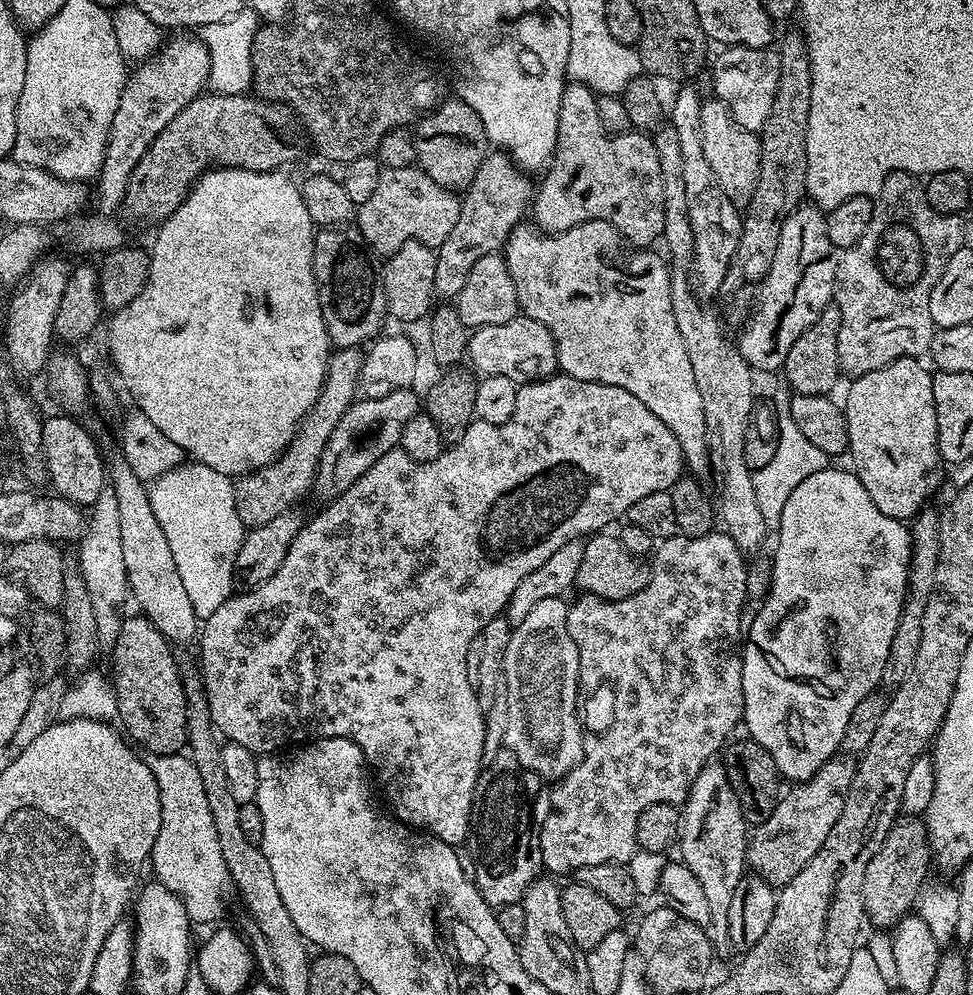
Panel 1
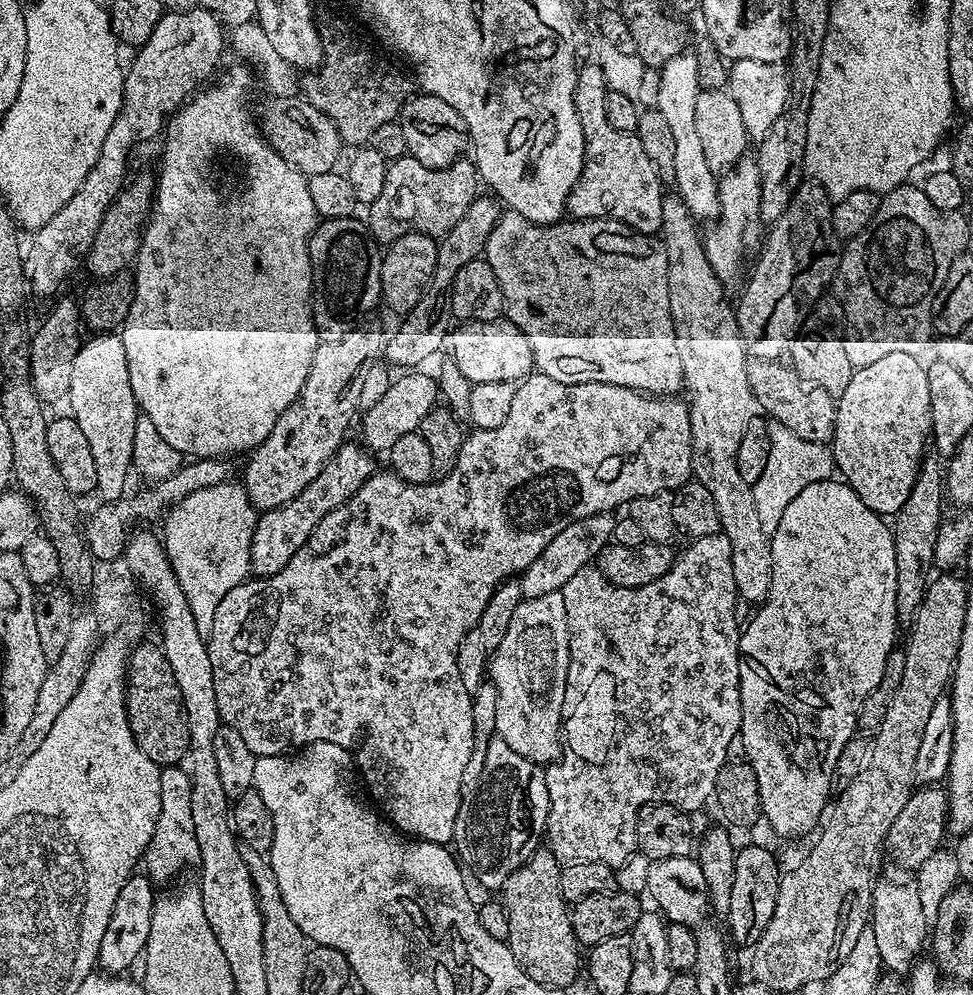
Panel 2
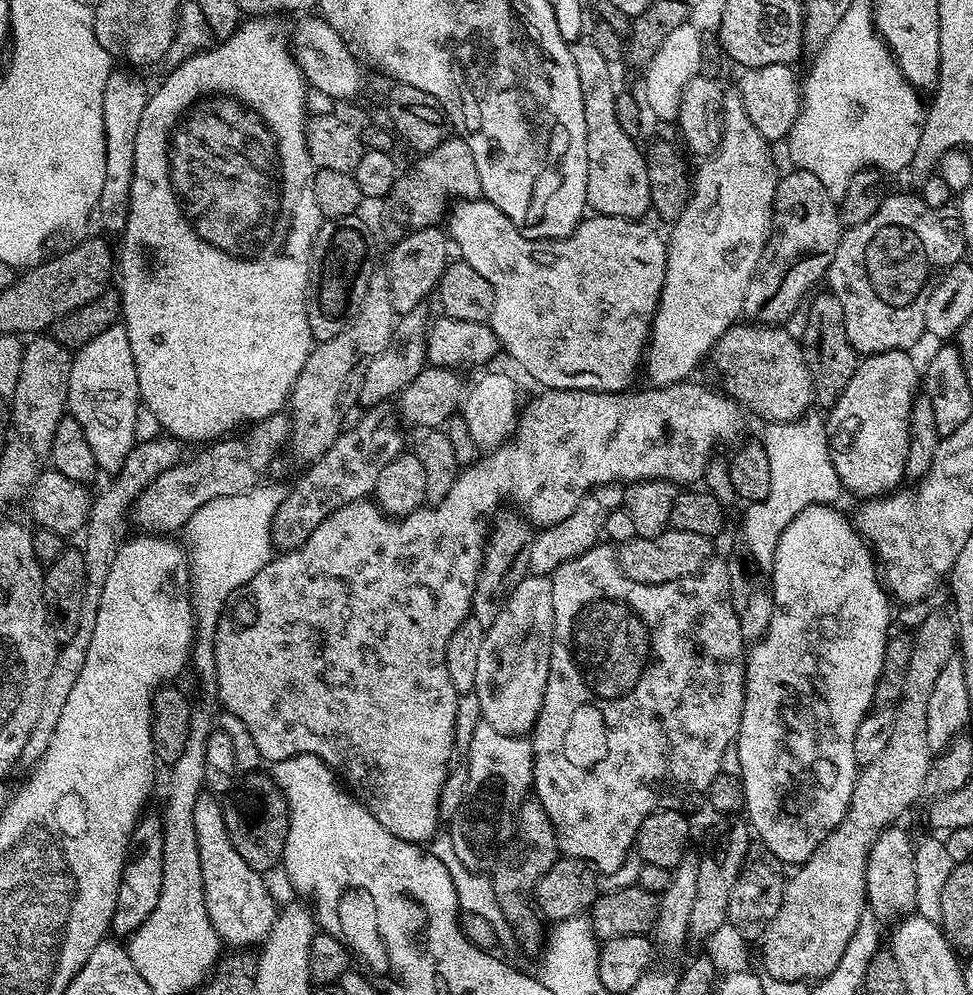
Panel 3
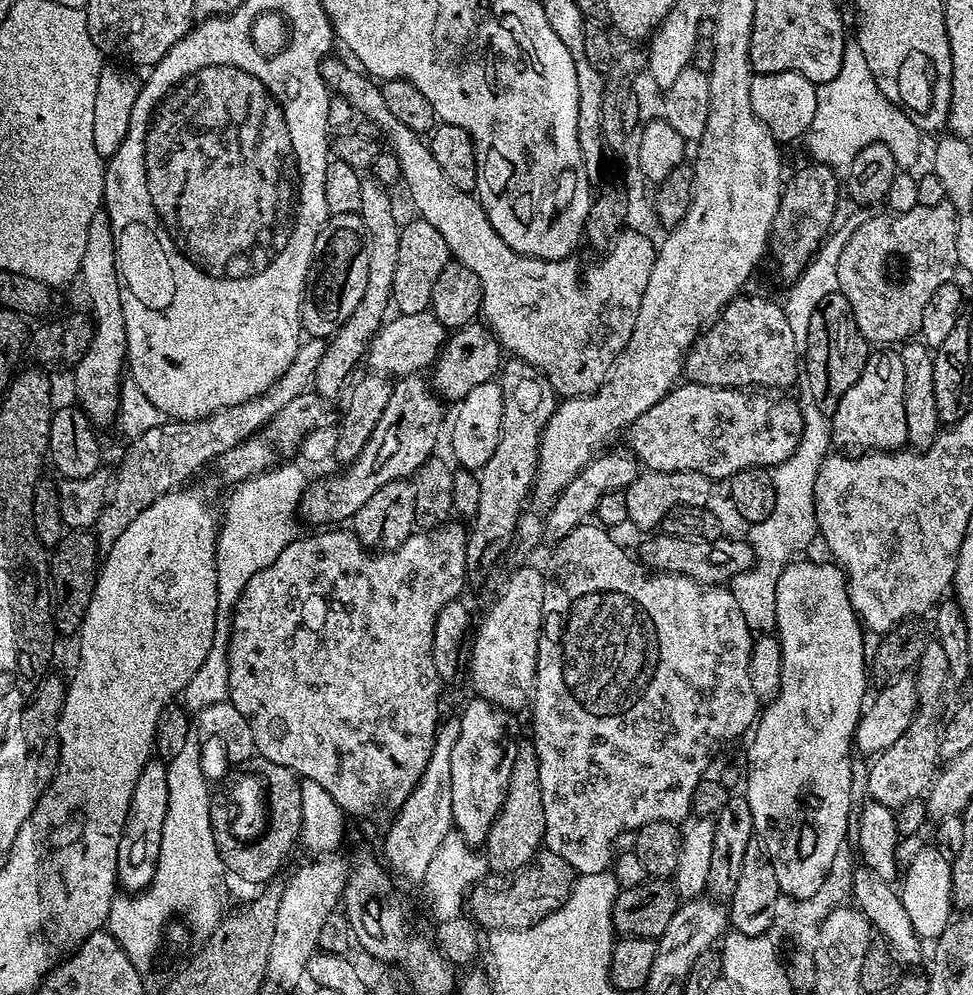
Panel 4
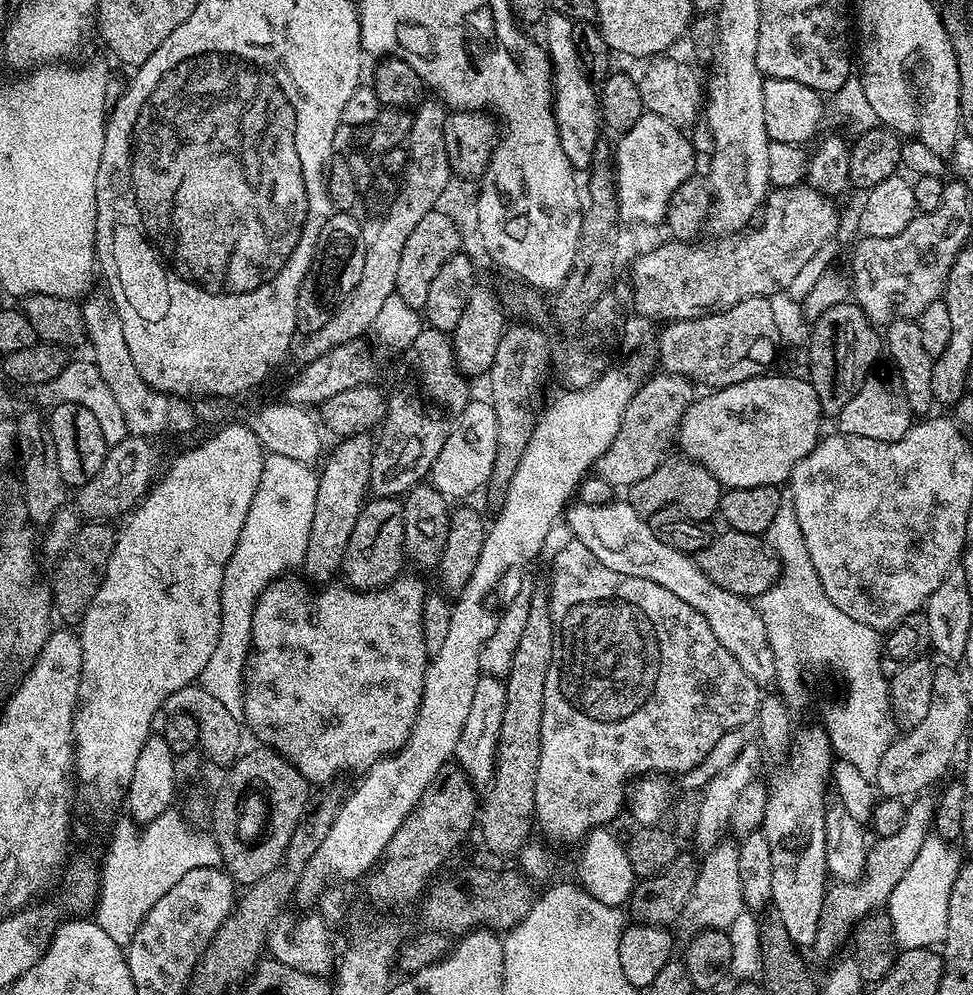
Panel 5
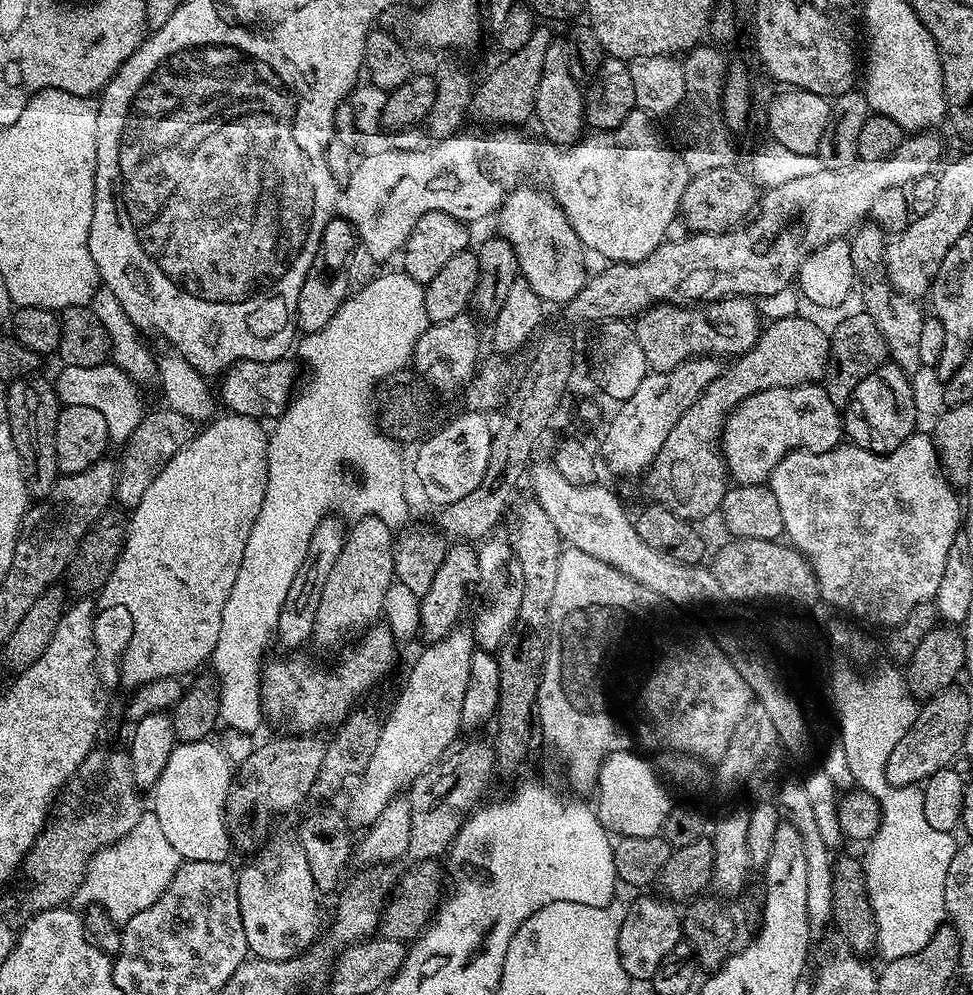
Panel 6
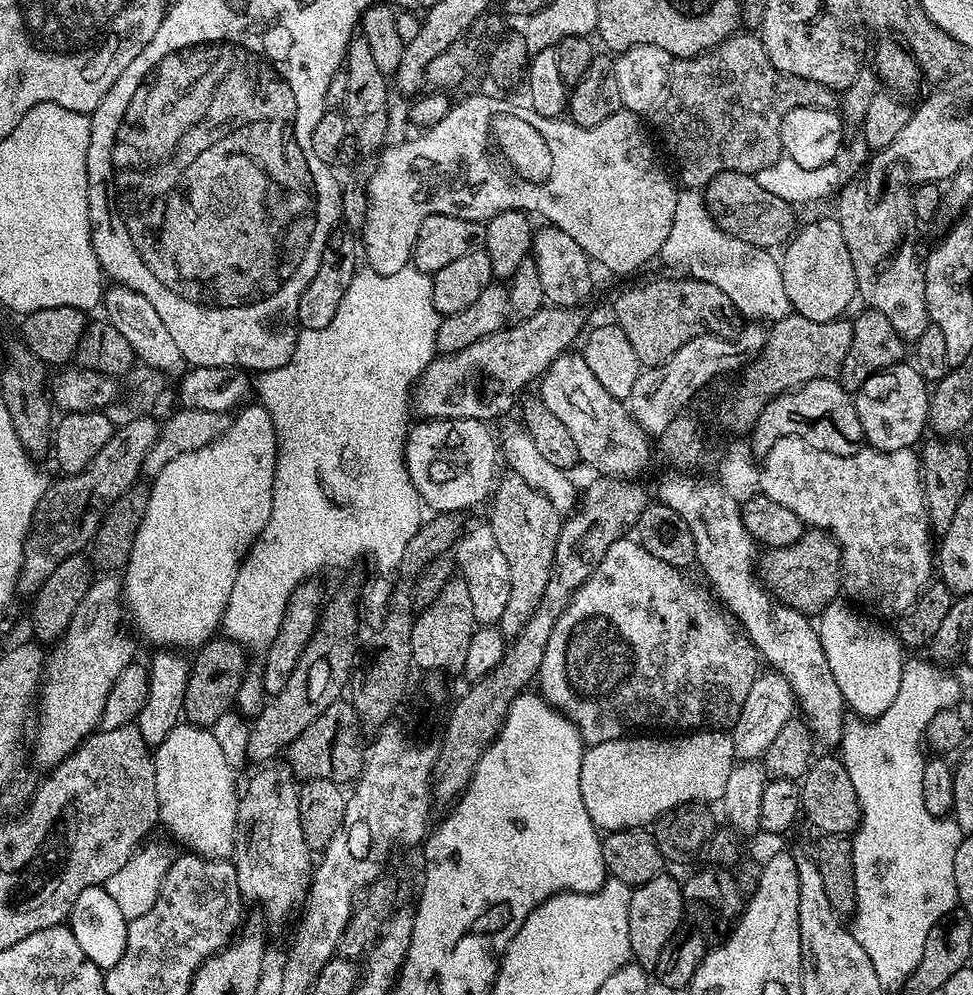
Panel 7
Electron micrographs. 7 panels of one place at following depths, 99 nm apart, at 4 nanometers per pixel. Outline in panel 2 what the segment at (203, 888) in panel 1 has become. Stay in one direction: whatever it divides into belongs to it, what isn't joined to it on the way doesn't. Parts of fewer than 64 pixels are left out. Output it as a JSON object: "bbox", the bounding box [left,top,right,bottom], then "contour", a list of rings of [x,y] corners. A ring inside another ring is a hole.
{"bbox":[142,765,200,886],"contour":[[[167,765],[160,772],[161,809],[158,822],[155,823],[154,834],[142,857],[145,875],[155,885],[161,886],[171,880],[175,870],[185,863],[197,865],[200,860],[199,844],[195,838],[191,808],[191,775],[179,765]]]}

